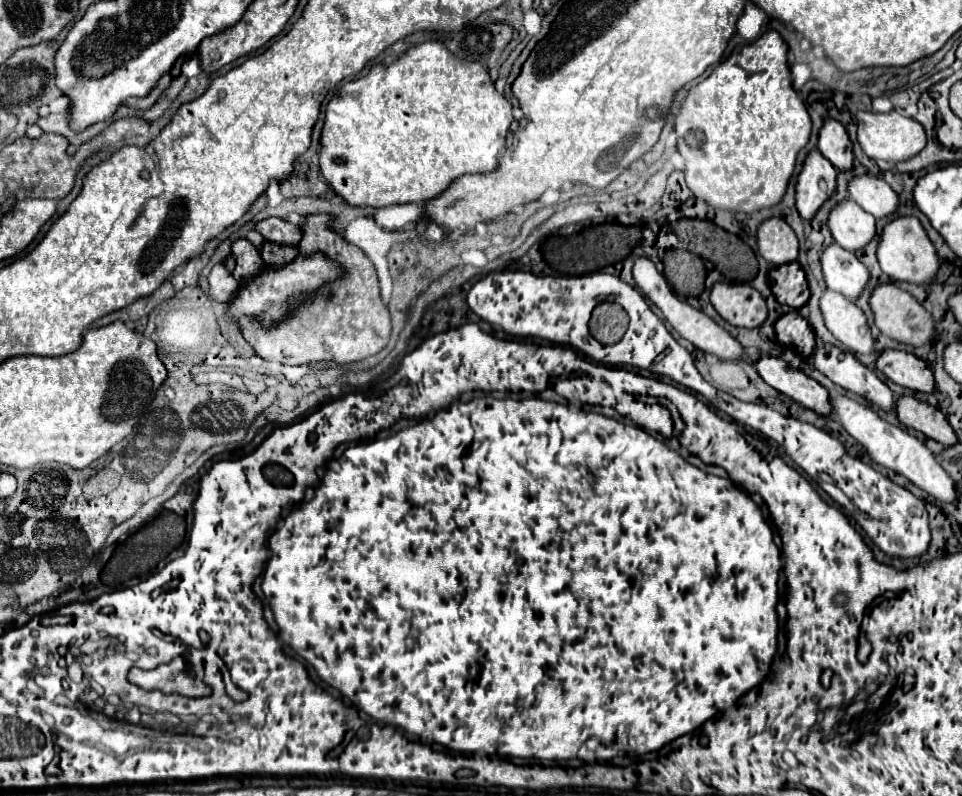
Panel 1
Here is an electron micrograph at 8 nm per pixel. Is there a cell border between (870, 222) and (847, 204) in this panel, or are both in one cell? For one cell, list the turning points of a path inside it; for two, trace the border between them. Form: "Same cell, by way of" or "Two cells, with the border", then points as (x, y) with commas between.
Same cell, by way of (859, 215)

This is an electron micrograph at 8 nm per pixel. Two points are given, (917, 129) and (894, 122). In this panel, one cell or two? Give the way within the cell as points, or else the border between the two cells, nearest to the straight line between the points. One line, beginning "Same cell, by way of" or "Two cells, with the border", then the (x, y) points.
Same cell, by way of (906, 124)

